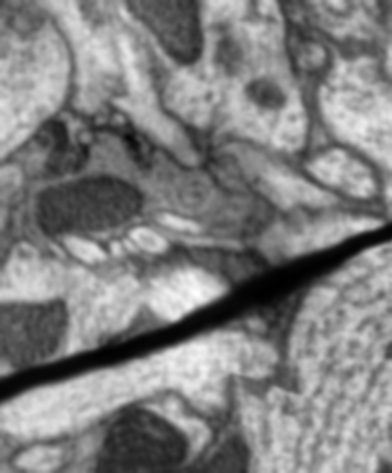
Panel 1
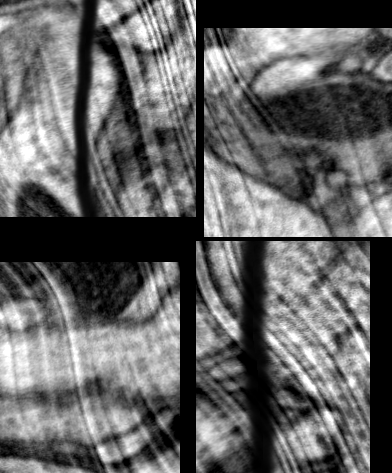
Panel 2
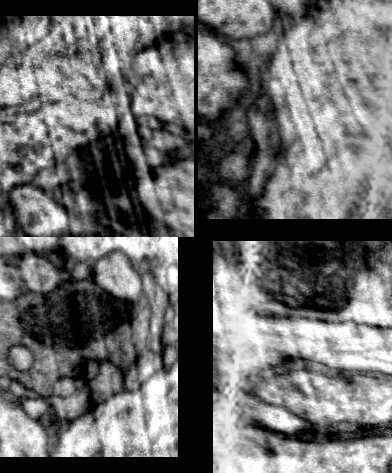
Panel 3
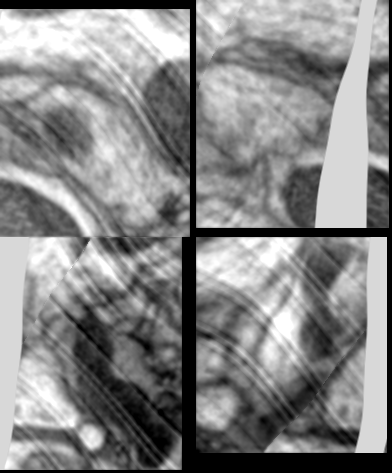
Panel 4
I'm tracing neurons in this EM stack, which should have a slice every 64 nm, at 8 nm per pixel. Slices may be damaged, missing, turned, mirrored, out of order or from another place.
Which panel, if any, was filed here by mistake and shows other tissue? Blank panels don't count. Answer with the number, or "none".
none

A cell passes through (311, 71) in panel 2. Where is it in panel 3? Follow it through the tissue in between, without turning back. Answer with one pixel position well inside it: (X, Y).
(114, 274)

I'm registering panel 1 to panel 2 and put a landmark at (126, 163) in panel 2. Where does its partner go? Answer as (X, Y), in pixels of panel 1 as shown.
(314, 23)

